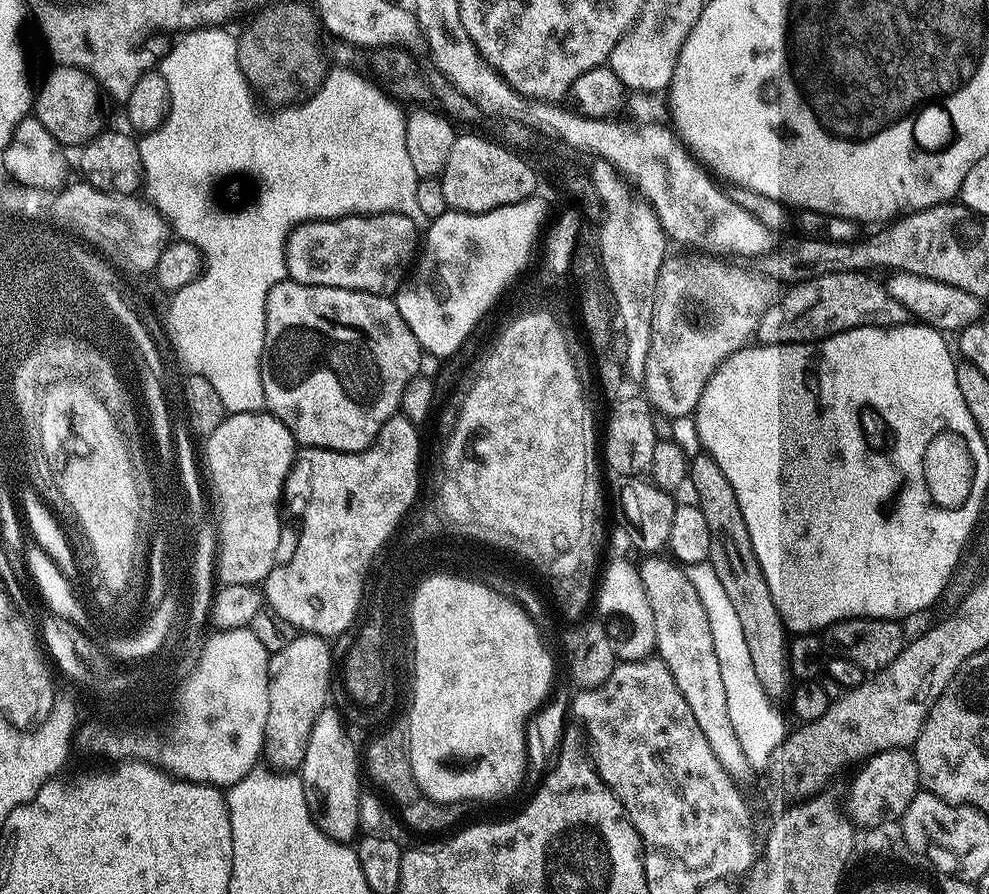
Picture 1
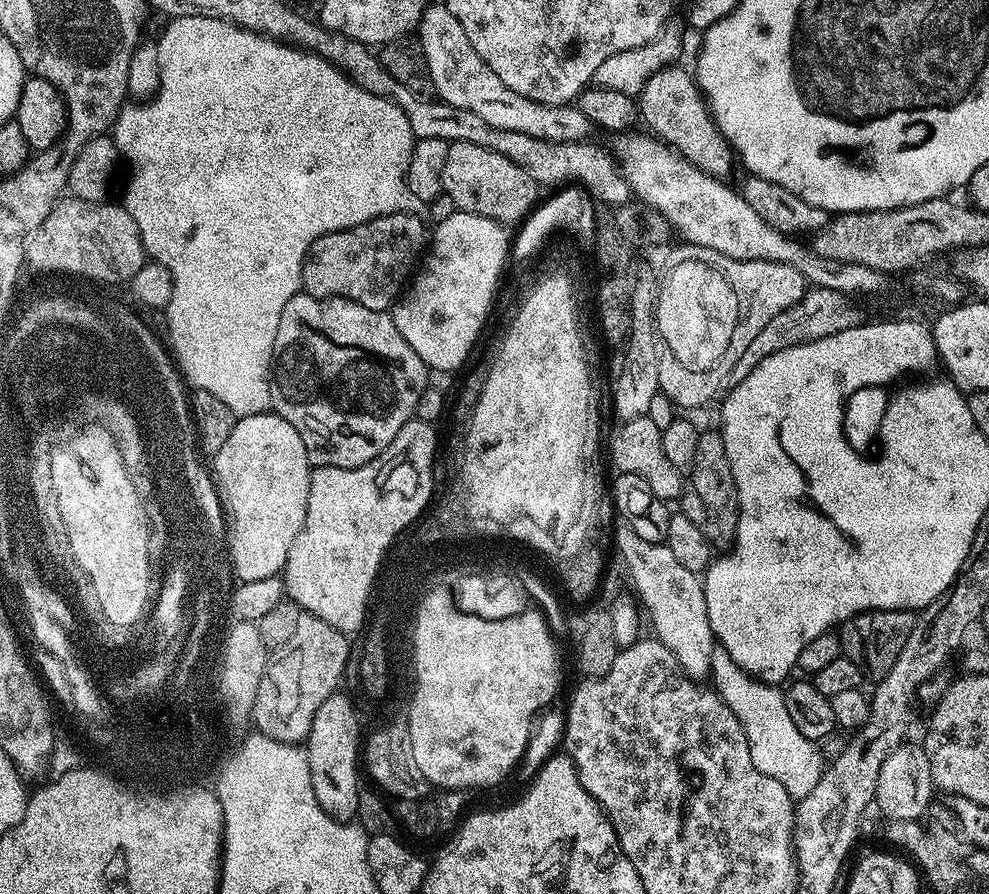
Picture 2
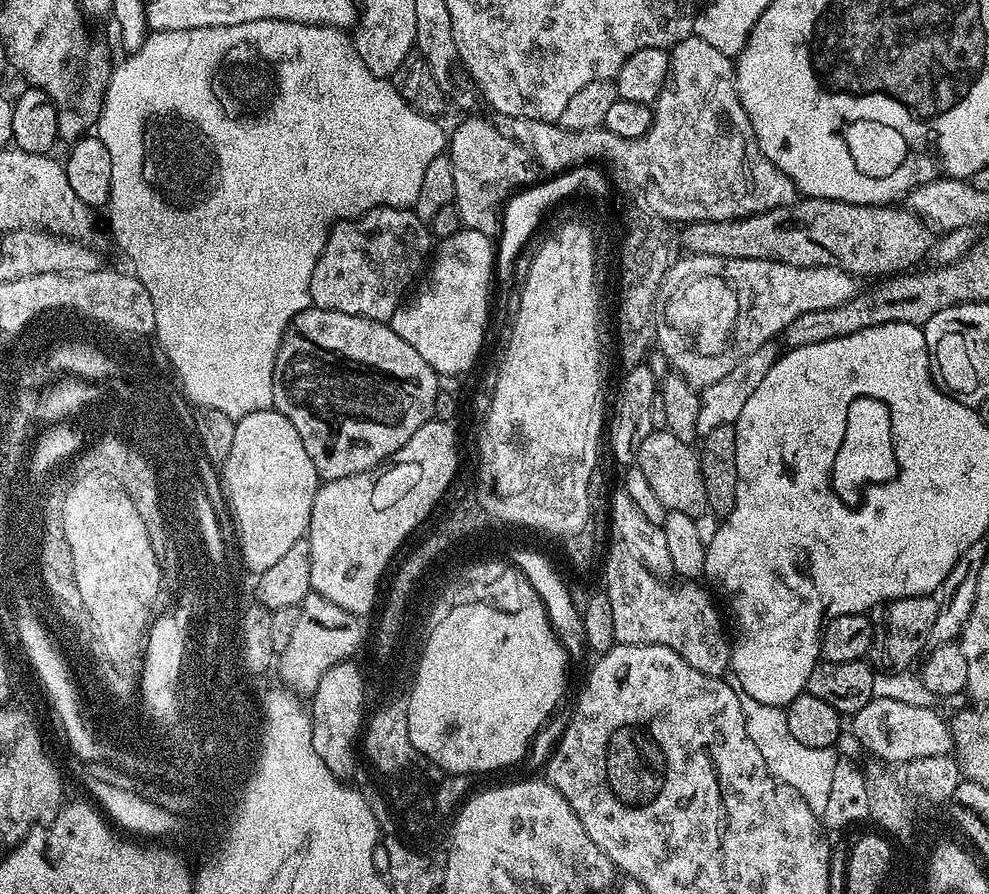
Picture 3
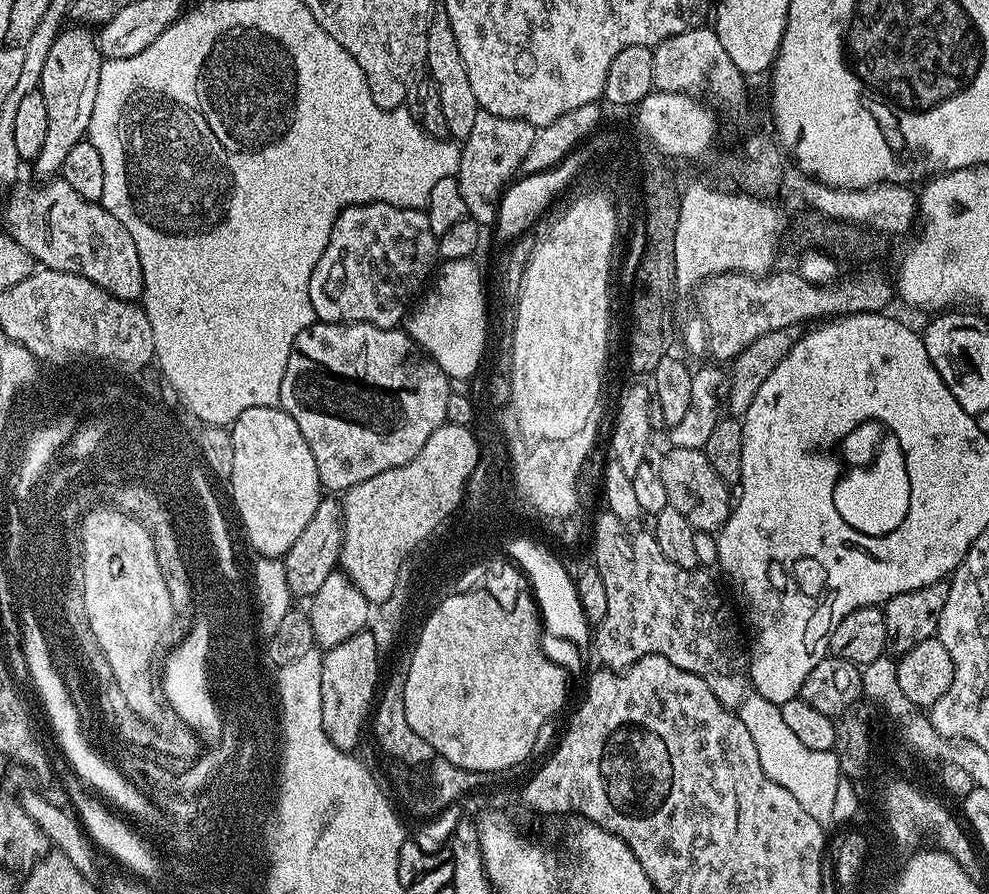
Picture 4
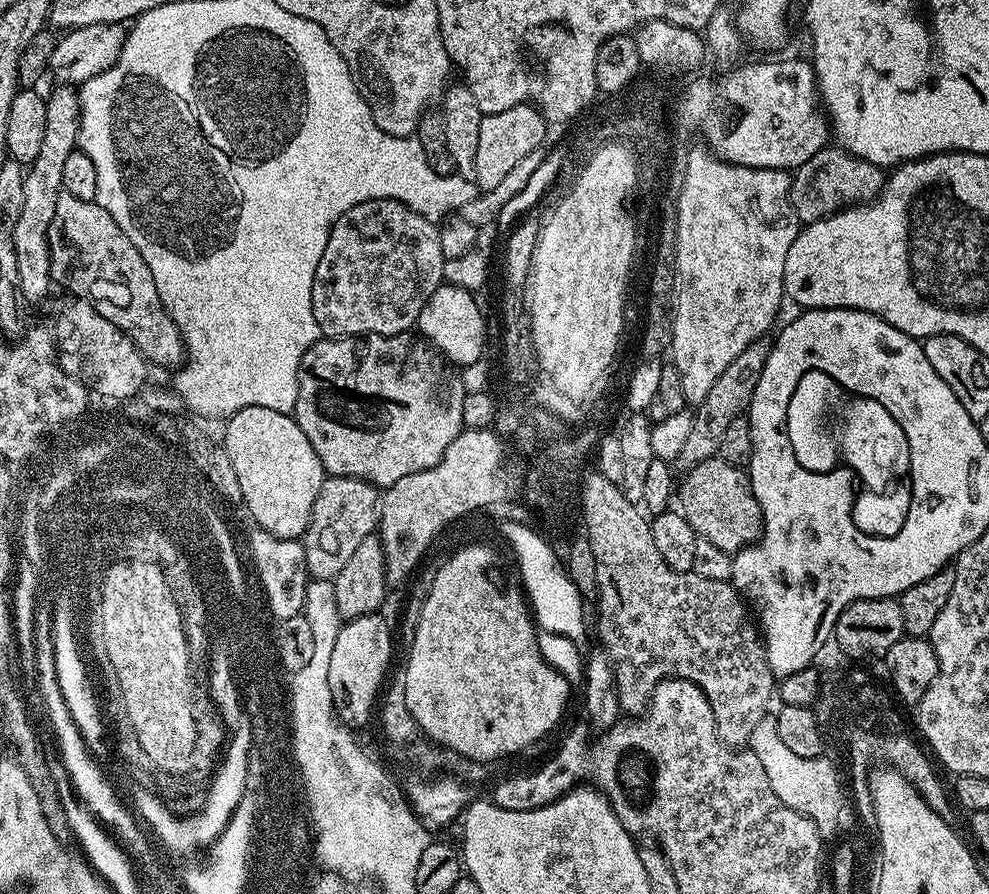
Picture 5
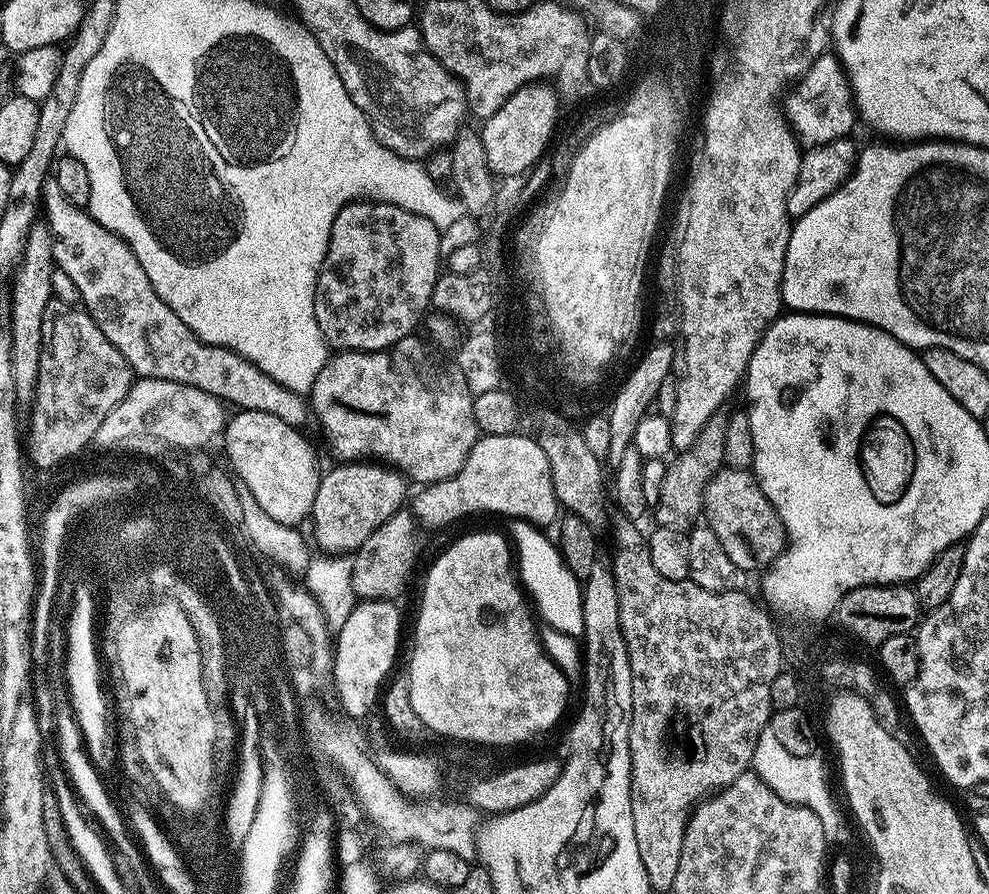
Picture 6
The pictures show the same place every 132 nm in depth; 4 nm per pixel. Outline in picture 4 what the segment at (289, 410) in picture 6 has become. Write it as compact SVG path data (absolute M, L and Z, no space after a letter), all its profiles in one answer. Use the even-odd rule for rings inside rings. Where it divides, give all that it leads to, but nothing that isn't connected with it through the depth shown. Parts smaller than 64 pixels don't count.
M52 178L41 188L20 188L8 200L4 208L4 224L7 235L14 237L32 256L37 265L56 272L80 275L97 284L102 290L129 301L139 301L144 295L142 266L138 262L138 250L134 238L126 234L126 226L114 218L103 204L82 198L63 178Z

